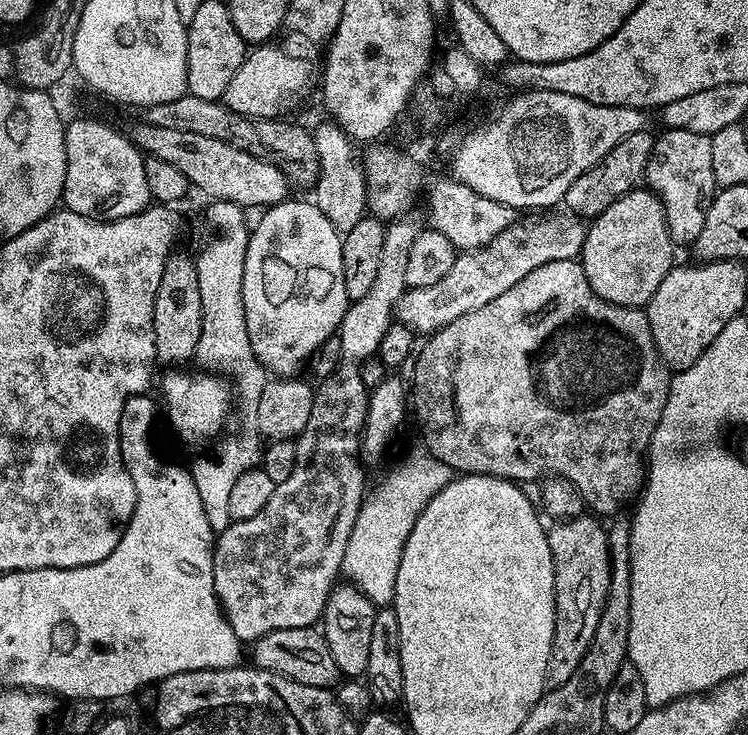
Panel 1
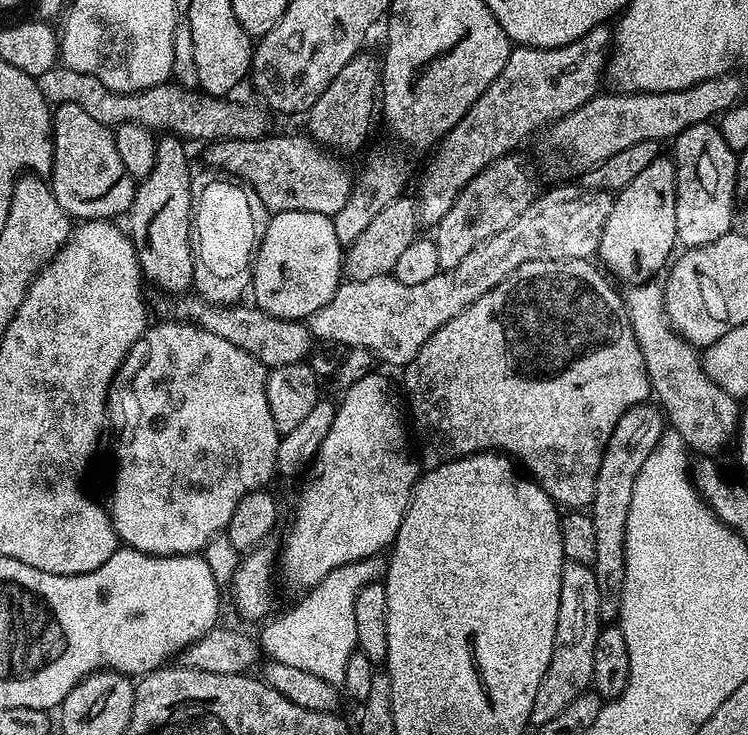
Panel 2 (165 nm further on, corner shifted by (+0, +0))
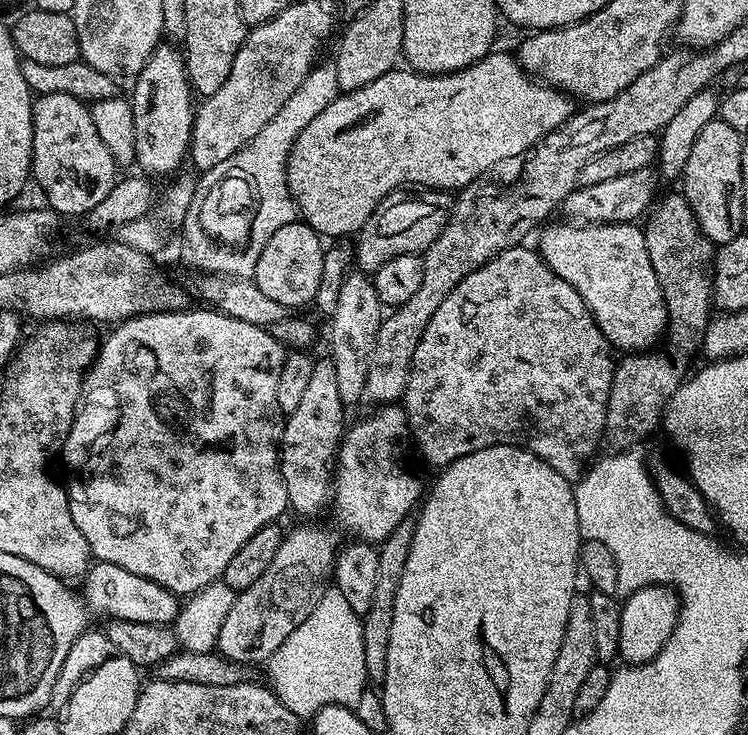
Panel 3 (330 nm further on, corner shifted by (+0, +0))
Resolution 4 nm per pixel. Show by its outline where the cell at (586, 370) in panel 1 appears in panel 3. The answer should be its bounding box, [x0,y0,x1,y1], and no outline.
[402,247,614,481]

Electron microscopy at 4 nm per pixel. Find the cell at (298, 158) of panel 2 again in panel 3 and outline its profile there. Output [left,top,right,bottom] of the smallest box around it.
[286,50,574,238]

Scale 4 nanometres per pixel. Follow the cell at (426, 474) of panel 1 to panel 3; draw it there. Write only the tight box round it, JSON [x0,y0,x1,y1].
[266,586,369,717]

